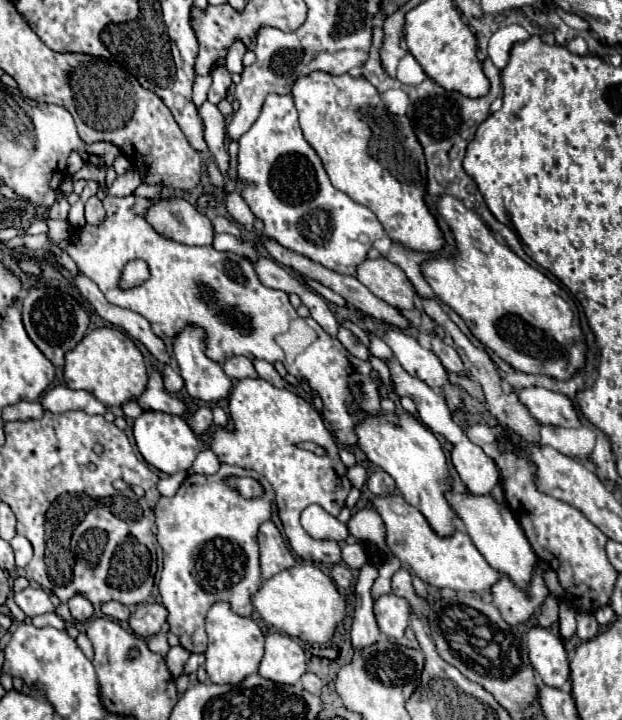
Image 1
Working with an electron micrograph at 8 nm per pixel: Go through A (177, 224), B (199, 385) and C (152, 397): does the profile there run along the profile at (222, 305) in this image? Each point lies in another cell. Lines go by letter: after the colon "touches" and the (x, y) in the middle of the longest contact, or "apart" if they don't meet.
A: touches (165, 235)
B: touches (206, 340)
C: apart

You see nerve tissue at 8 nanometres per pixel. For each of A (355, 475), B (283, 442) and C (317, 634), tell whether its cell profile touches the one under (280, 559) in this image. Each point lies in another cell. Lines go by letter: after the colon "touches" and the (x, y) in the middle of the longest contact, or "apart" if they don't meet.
A: apart
B: touches (289, 547)
C: touches (281, 571)

